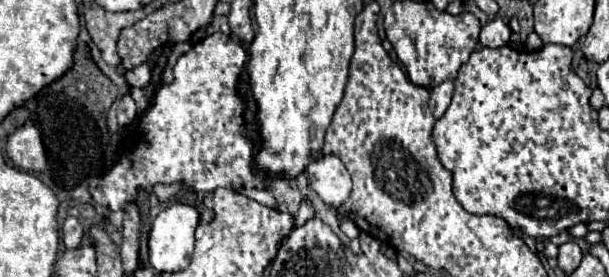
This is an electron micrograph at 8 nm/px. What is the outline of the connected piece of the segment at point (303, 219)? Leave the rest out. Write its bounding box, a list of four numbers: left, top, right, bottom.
[297,200,314,227]

